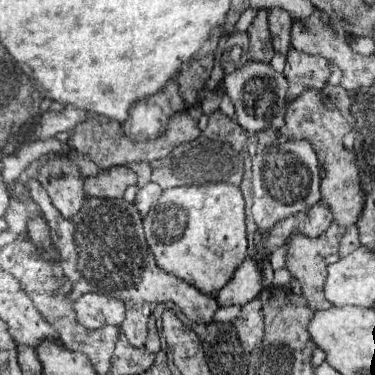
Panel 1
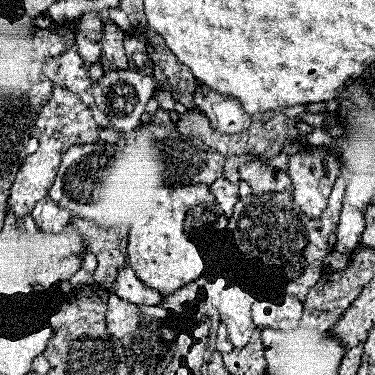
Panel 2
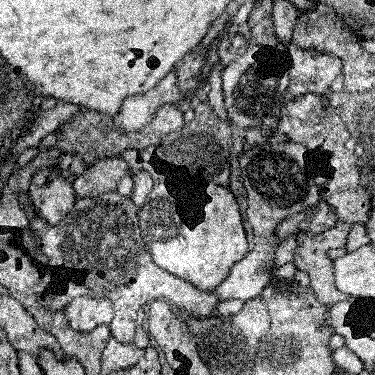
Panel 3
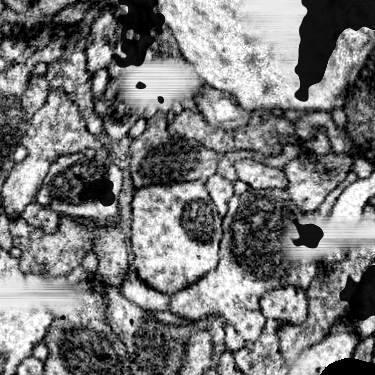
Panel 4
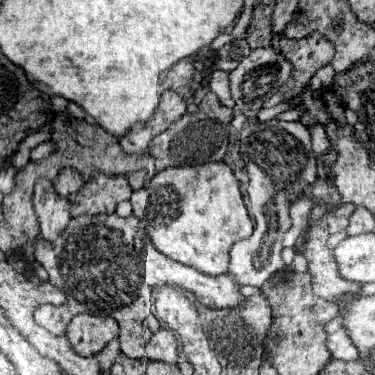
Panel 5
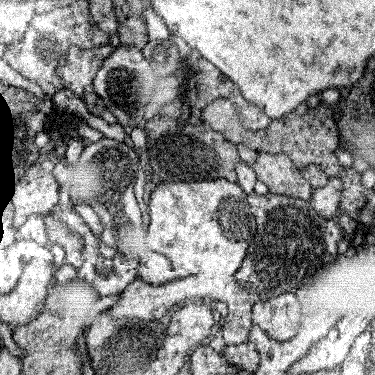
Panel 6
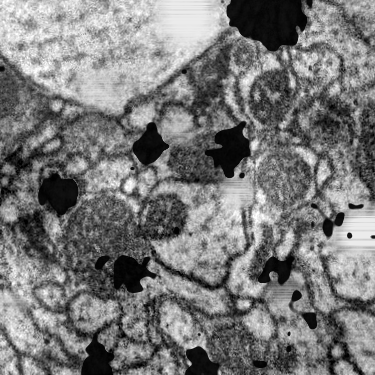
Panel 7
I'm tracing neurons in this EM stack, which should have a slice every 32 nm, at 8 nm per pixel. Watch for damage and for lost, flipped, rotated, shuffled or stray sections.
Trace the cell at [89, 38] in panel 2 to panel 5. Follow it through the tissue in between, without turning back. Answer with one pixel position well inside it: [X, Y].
[287, 3]

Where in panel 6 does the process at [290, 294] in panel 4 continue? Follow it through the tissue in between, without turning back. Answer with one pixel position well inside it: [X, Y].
[280, 319]

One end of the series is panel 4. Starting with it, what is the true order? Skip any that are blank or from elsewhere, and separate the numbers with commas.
4, 2, 1, 3, 7, 5, 6

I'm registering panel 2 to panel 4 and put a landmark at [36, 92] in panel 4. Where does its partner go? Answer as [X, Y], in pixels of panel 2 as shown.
[39, 85]

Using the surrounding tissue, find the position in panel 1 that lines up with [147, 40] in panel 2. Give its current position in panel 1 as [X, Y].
[226, 34]

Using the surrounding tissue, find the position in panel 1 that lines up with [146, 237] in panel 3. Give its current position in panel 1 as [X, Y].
[148, 239]

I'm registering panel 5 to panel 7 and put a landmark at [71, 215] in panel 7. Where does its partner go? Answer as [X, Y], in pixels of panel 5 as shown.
[63, 241]

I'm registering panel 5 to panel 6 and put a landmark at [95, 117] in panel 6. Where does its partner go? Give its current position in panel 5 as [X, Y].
[289, 99]

